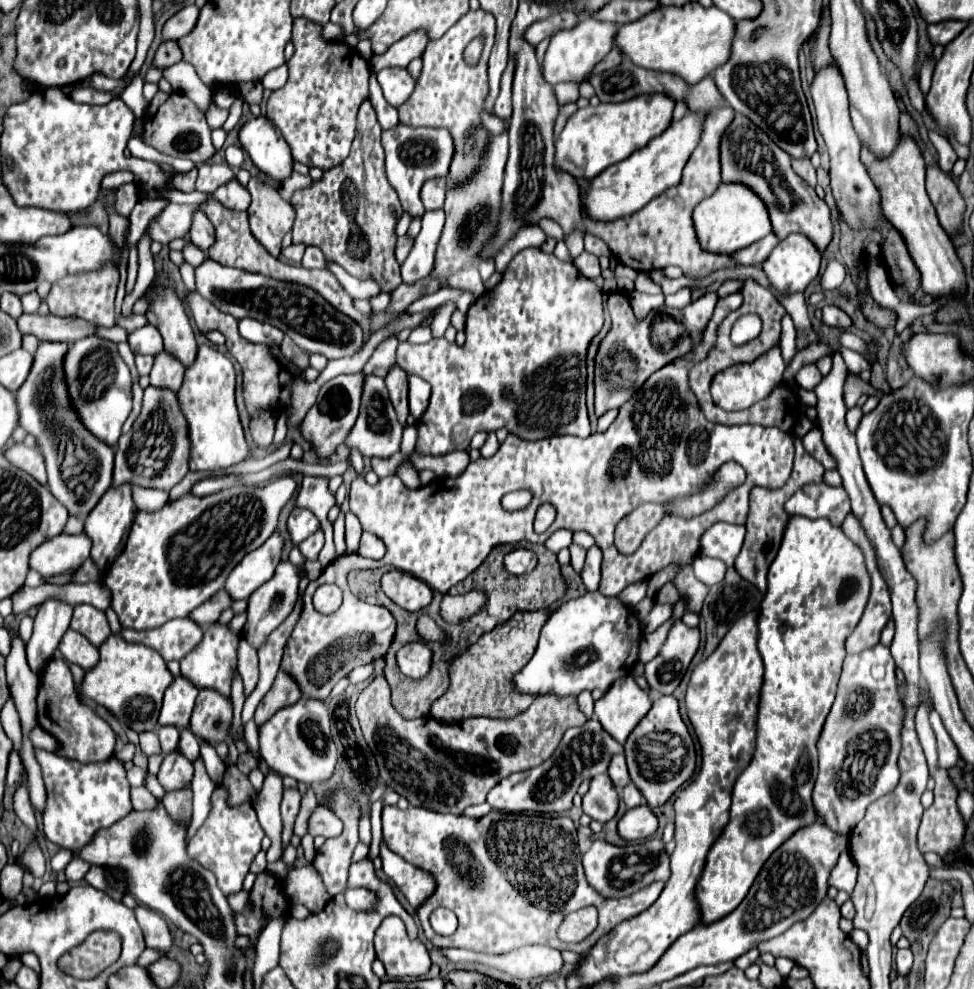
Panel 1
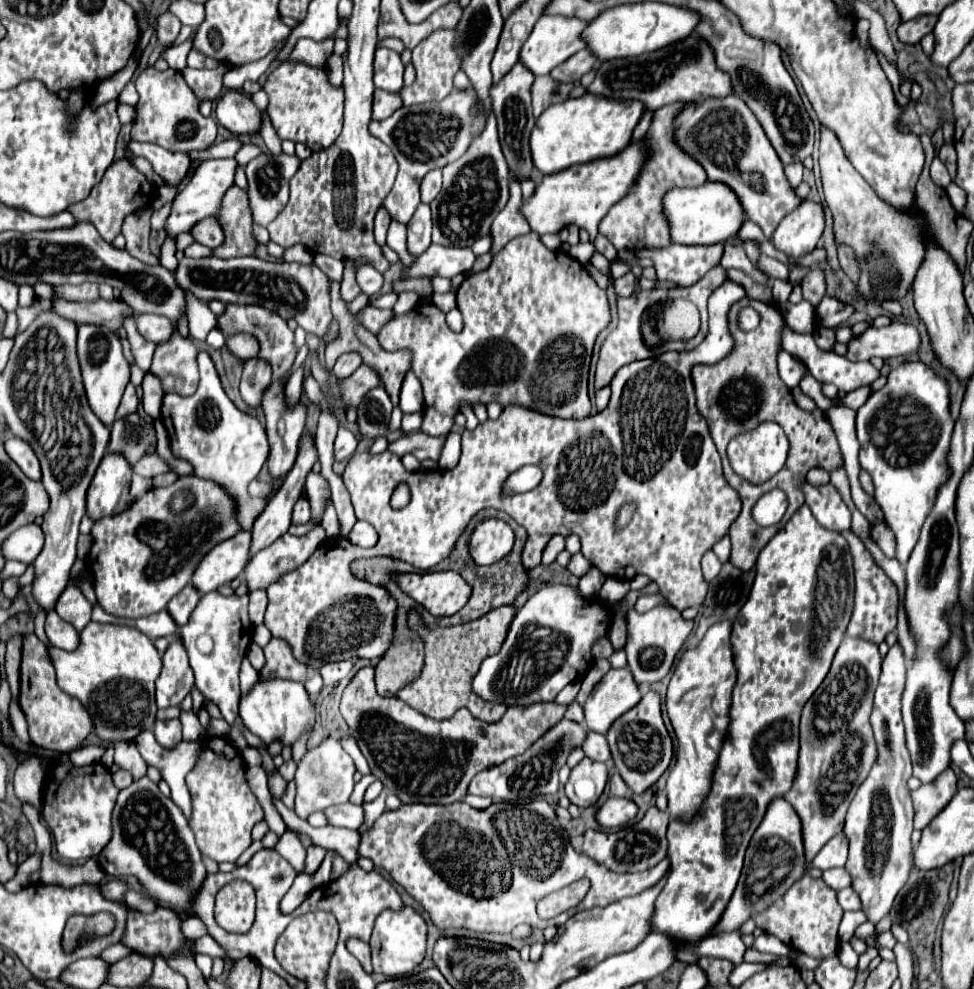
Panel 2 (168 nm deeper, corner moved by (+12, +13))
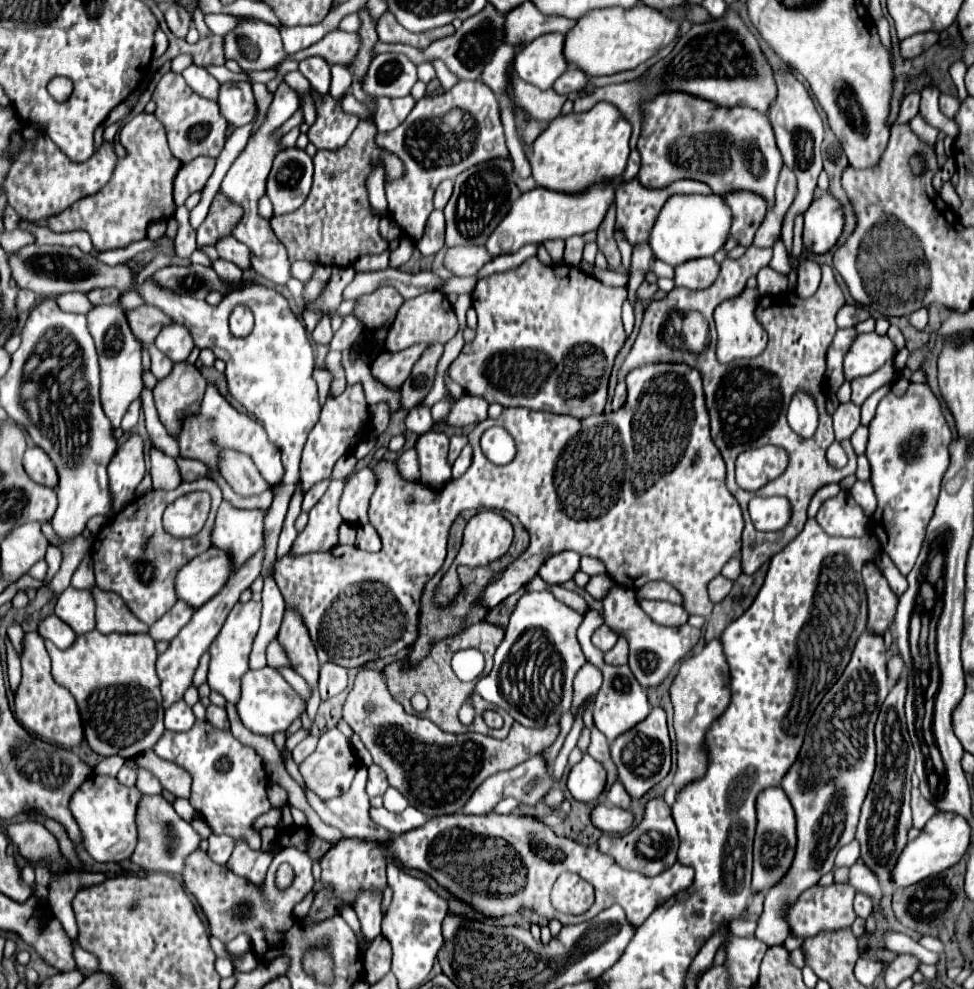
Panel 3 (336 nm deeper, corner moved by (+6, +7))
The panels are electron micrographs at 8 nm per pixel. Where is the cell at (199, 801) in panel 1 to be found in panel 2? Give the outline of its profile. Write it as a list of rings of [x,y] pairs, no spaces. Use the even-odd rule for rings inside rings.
[[[192,709],[189,711],[182,711],[180,721],[182,723],[183,741],[197,741],[203,737],[204,729]]]

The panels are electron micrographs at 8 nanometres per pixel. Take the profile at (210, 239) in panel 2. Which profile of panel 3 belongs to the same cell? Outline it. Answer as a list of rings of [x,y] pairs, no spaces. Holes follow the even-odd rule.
[[[221,237],[217,243],[215,243],[215,249],[219,253],[221,259],[225,261],[233,261],[235,265],[239,265],[241,269],[247,269],[251,263],[249,263],[249,249],[239,243],[235,237]]]

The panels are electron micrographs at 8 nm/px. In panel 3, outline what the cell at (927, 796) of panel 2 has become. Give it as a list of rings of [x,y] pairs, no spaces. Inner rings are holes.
[[[913,789],[911,809],[913,809],[913,827],[917,827],[917,829],[923,829],[925,823],[937,813],[937,807],[931,805],[929,801],[925,801],[925,797],[921,797],[919,789]]]

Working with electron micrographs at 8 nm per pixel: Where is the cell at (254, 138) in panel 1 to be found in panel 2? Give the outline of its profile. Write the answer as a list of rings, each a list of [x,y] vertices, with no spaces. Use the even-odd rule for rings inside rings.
[[[227,91],[219,97],[215,115],[219,123],[235,135],[251,135],[259,131],[261,111],[251,97],[241,91]]]

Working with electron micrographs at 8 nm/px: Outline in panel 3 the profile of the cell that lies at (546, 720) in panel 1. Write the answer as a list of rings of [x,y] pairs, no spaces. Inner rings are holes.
[[[373,669],[359,671],[355,685],[347,695],[343,719],[361,737],[375,765],[385,771],[389,785],[427,817],[461,811],[487,777],[531,759],[551,747],[559,735],[559,725],[531,729],[521,723],[513,723],[511,733],[505,739],[493,739],[481,733],[445,733],[429,719],[405,713],[389,695],[385,675]]]

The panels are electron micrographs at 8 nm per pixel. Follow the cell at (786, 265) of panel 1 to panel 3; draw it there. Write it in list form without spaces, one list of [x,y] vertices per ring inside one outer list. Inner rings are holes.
[[[831,195],[815,199],[805,211],[803,227],[803,249],[821,255],[827,253],[843,231],[843,213],[837,199]]]

